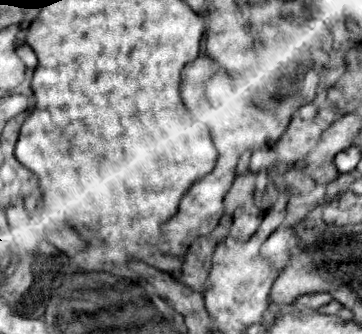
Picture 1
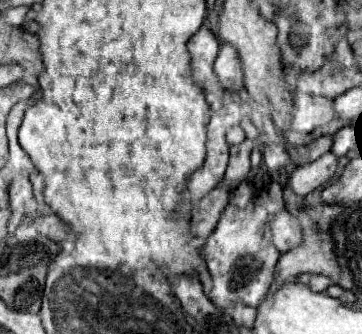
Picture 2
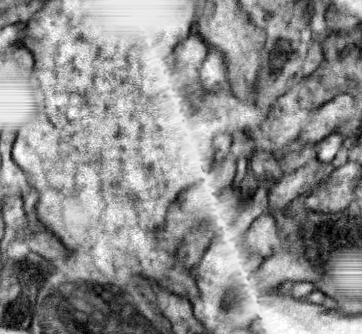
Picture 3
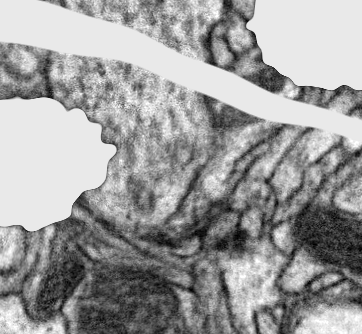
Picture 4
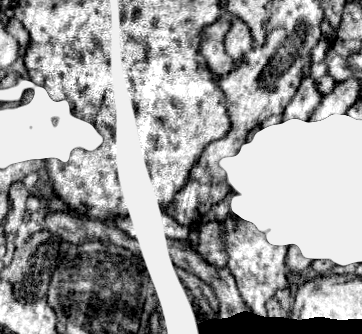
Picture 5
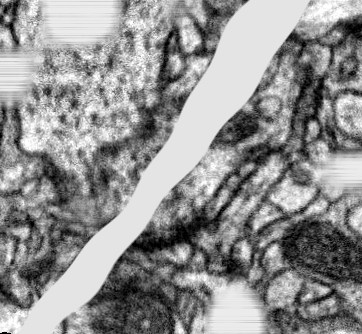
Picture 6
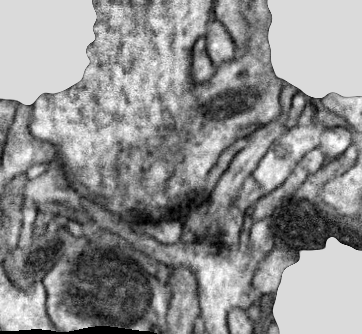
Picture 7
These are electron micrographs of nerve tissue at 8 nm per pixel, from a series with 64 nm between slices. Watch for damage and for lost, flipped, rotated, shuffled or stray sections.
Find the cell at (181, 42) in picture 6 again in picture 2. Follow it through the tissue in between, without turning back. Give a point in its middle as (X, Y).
(229, 68)

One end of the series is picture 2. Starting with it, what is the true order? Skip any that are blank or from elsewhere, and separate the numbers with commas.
2, 3, 1, 5, 4, 7, 6

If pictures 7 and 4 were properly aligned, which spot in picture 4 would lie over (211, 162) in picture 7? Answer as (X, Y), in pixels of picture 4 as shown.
(226, 172)

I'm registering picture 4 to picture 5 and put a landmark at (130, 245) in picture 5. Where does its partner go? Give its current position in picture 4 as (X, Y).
(147, 262)

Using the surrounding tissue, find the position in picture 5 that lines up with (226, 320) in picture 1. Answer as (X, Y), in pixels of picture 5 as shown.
(253, 284)

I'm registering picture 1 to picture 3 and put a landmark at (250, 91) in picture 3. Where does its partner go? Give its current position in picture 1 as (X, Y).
(271, 101)

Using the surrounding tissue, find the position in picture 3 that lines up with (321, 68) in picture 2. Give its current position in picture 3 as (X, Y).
(310, 74)

